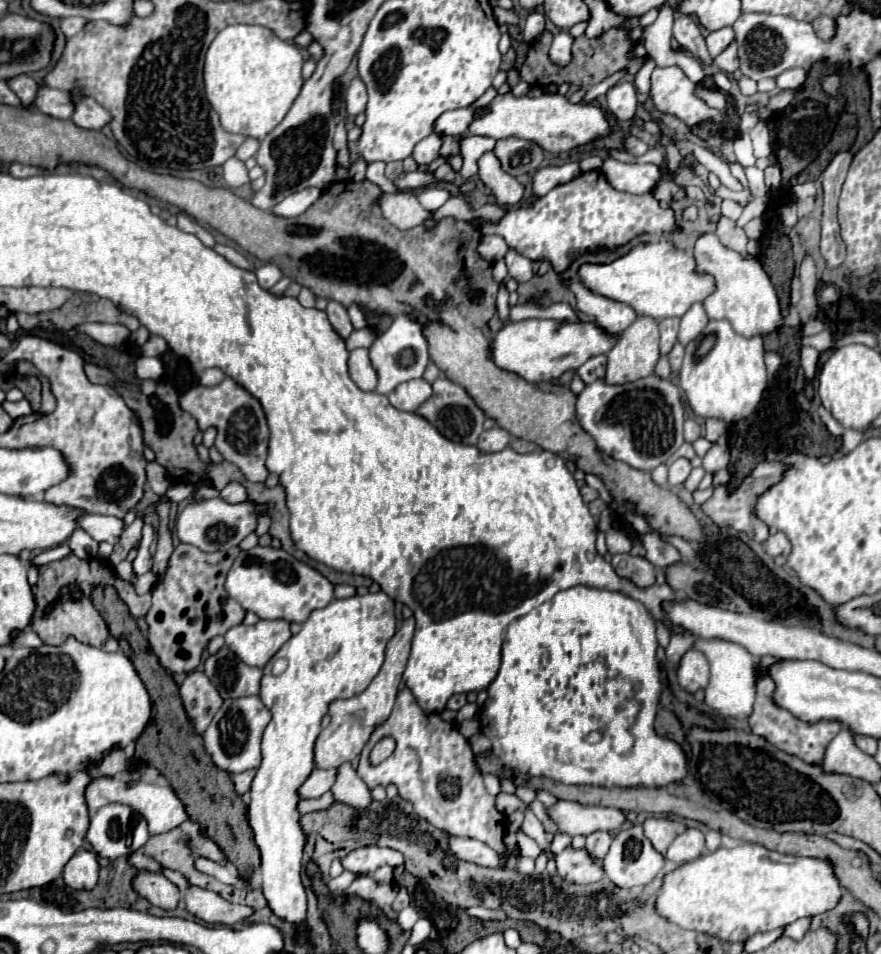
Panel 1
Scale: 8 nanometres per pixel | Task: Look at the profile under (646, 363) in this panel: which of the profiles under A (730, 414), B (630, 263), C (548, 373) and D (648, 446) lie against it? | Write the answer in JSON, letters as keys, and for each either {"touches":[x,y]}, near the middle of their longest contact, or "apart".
{"A":"apart","B":{"touches":[648,316]},"C":{"touches":[613,345]},"D":{"touches":[625,382]}}

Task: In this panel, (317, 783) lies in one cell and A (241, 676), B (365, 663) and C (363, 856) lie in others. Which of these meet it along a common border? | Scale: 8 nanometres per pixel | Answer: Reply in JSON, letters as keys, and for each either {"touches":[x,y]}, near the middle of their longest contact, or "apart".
{"A":"apart","B":{"touches":[303,782]},"C":"apart"}

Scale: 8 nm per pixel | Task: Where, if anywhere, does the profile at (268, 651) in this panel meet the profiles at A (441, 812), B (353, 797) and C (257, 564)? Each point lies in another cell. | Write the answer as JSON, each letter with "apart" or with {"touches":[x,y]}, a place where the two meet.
{"A":"apart","B":"apart","C":{"touches":[276,619]}}

